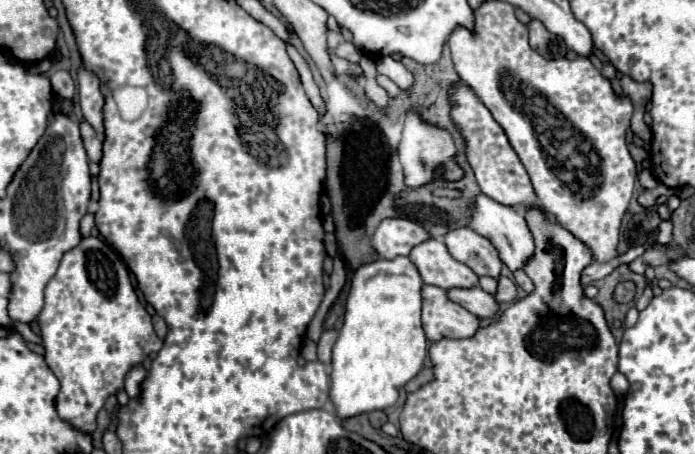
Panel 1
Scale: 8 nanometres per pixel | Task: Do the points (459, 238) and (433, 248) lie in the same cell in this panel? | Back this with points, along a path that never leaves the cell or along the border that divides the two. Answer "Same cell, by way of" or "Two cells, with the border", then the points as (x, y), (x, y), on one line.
Two cells, with the border (443, 238), (450, 255), (460, 261), (460, 263), (467, 265), (476, 275), (479, 275), (479, 278)

